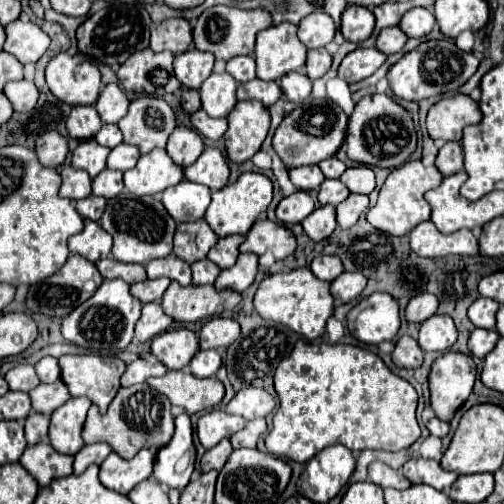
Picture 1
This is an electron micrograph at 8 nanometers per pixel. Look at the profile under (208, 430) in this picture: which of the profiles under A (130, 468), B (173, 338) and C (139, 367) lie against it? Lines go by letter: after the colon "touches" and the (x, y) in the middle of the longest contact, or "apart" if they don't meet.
A: apart
B: apart
C: apart

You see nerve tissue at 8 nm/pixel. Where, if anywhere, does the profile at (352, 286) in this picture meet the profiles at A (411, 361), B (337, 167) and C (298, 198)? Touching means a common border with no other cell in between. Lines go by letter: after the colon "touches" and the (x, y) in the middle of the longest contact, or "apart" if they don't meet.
A: apart
B: apart
C: apart

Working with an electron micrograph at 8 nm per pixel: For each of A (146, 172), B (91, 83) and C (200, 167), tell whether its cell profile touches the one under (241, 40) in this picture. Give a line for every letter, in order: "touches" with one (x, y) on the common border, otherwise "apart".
A: apart
B: apart
C: apart

